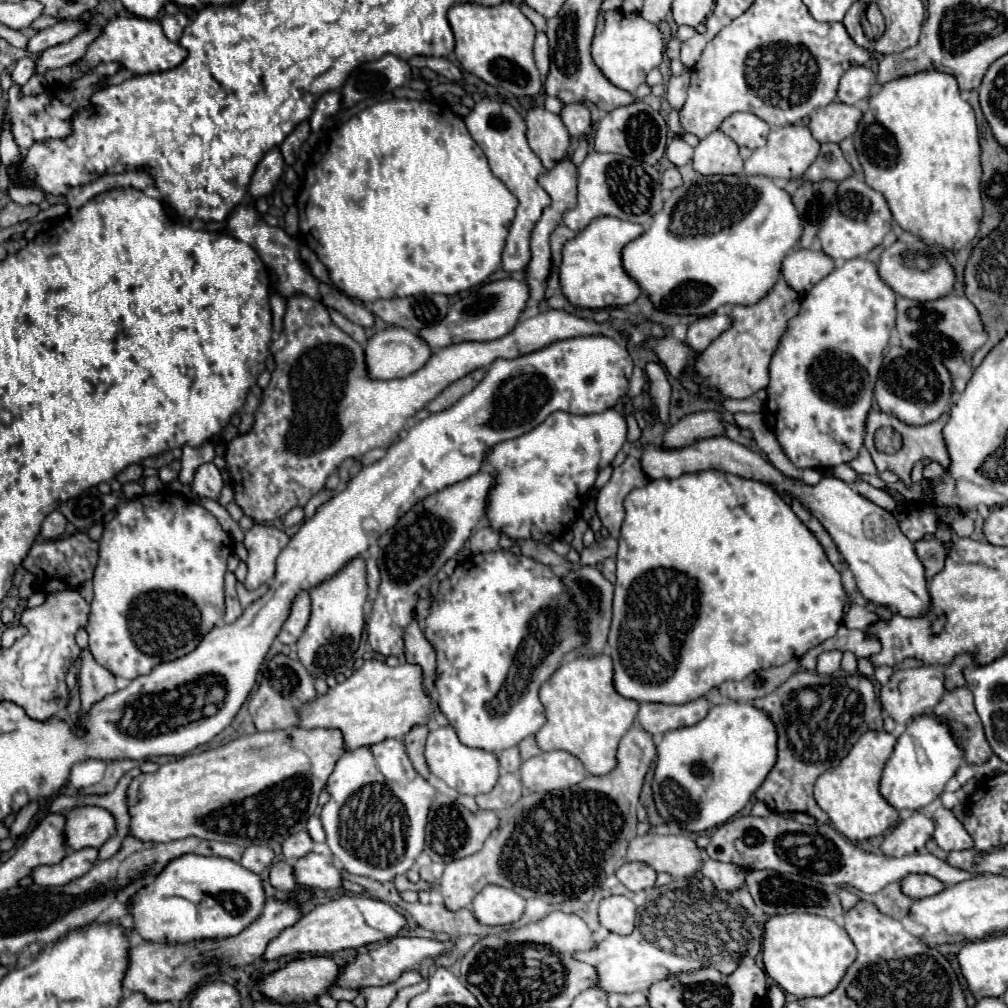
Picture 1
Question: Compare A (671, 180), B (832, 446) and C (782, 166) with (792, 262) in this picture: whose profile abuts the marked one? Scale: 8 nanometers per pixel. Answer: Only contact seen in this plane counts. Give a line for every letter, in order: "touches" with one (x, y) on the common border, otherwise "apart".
A: apart
B: touches (819, 281)
C: apart

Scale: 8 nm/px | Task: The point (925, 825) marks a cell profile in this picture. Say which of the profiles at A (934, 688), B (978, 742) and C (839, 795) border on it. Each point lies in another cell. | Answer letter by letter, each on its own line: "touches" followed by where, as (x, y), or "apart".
A: apart
B: apart
C: touches (891, 828)

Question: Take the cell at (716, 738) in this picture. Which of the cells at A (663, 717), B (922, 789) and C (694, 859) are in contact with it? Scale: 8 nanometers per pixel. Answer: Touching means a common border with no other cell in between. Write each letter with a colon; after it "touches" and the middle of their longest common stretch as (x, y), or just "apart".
A: touches (687, 726)
B: apart
C: touches (686, 832)

